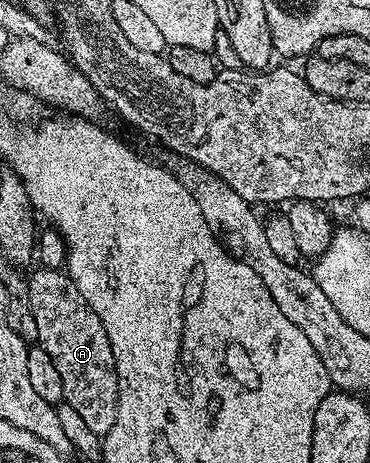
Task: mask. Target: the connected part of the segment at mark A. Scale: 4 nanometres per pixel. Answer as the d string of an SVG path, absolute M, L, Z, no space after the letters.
M56 268L35 269L26 285L32 318L36 318L37 343L56 362L56 370L60 370L63 401L77 410L92 431L105 438L116 422L118 375L104 322L84 302L84 294L76 290L76 282L72 282L69 274Z

